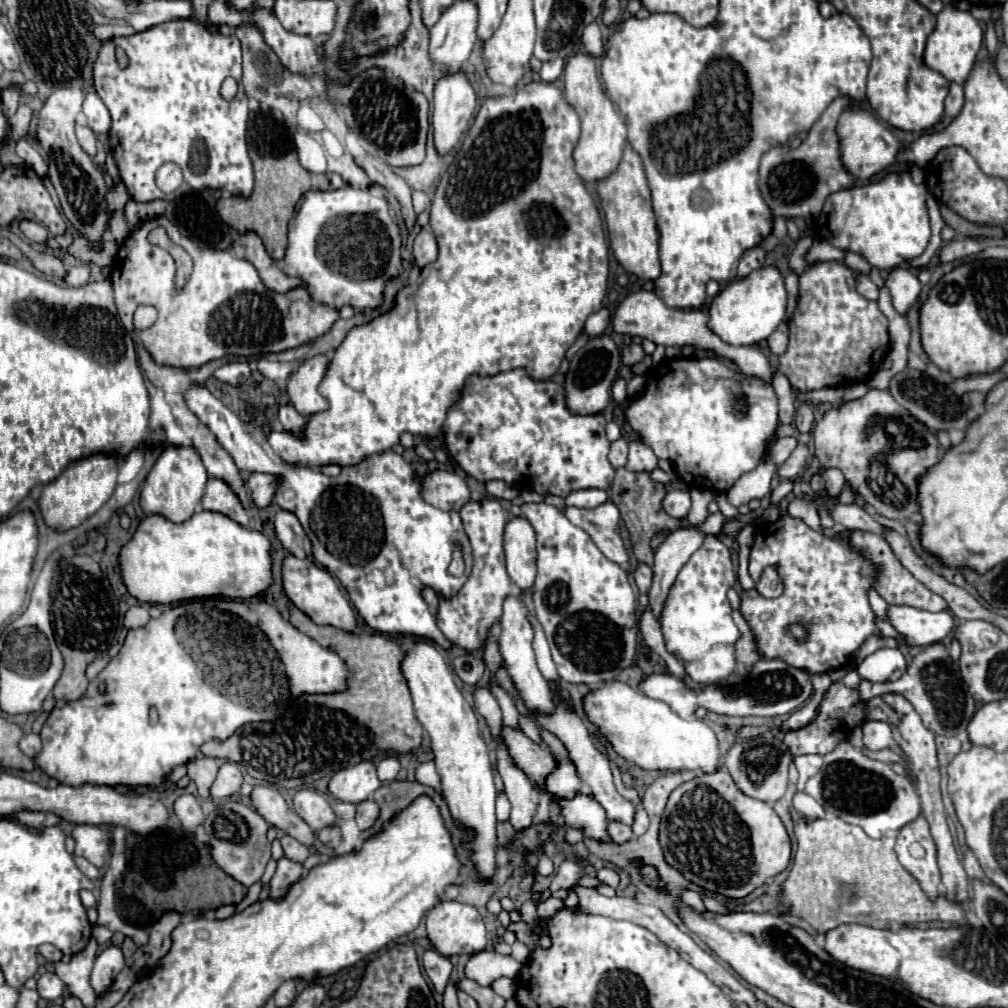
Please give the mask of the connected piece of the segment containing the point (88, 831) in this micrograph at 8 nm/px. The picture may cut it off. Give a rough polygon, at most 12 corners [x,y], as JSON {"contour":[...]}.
{"contour":[[82,824],[72,830],[74,856],[106,868],[110,834],[100,826]]}

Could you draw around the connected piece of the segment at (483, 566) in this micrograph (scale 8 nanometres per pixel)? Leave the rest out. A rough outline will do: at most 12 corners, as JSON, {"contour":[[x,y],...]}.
{"contour":[[500,500],[460,510],[474,568],[438,626],[478,650],[514,590],[504,562]]}

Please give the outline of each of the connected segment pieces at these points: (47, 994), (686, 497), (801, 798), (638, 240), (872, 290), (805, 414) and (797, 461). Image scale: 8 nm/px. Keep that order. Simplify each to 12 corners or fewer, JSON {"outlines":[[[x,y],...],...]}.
{"outlines":[[[54,972],[38,980],[38,994],[54,1002],[64,990],[64,982]],[[668,492],[662,500],[666,514],[686,518],[690,494]],[[798,792],[794,808],[808,824],[826,816],[812,796]],[[640,156],[596,184],[616,260],[662,274],[660,230]],[[866,274],[856,276],[856,290],[878,300],[878,286]],[[810,402],[796,410],[798,432],[810,432],[814,410]],[[804,444],[776,468],[782,478],[796,478],[804,470],[808,448]]]}

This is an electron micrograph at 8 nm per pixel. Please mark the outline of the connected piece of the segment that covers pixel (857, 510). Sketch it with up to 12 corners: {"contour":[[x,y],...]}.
{"contour":[[836,504],[832,516],[850,530],[888,532],[858,504]]}

